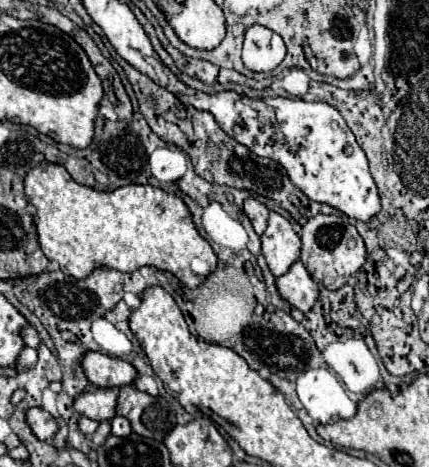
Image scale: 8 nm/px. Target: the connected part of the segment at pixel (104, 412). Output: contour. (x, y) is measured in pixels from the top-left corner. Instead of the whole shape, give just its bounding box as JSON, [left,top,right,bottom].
[75,388,117,422]

